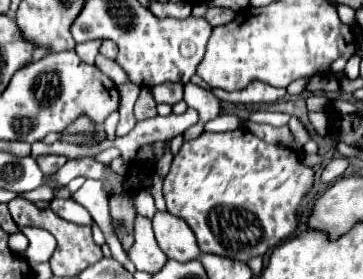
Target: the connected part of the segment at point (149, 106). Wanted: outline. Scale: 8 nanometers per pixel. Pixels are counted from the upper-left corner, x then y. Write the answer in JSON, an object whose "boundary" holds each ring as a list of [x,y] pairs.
{"boundary":[[[142,88],[140,98],[138,98],[136,106],[134,106],[134,114],[136,114],[136,120],[146,120],[146,118],[156,116],[156,100],[152,98],[148,88]]]}

